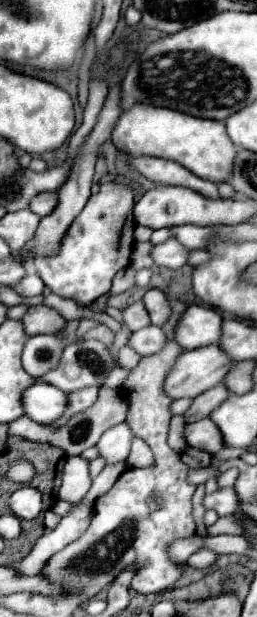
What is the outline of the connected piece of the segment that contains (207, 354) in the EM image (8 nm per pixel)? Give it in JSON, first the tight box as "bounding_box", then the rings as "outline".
{"bounding_box":[164,344,232,400],"outline":[[[218,344],[186,350],[168,374],[164,390],[176,400],[196,398],[208,388],[224,382],[232,366],[232,358]]]}

